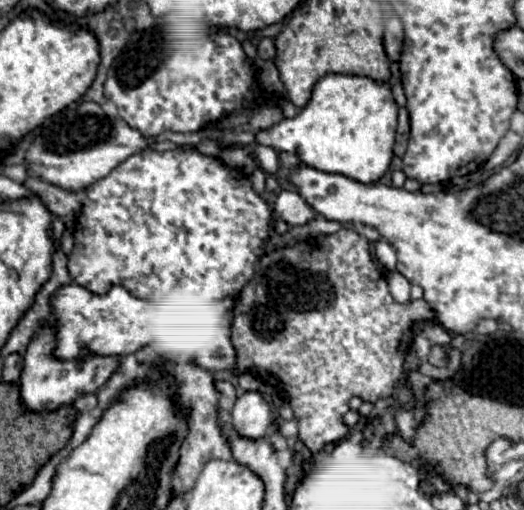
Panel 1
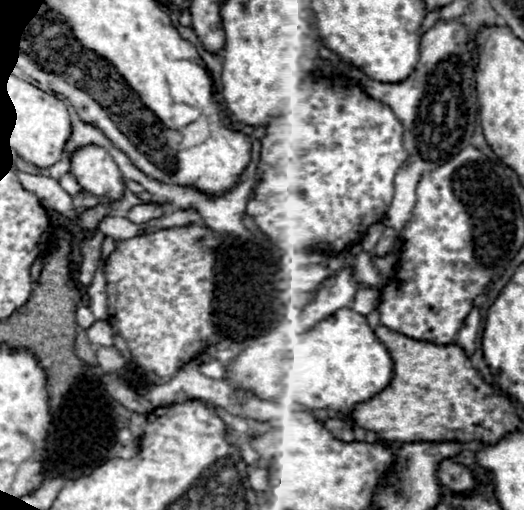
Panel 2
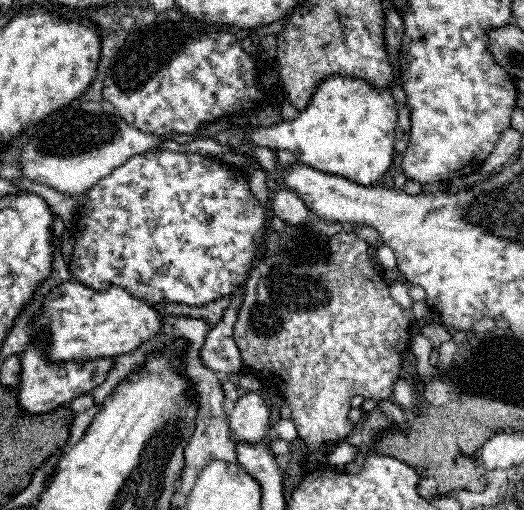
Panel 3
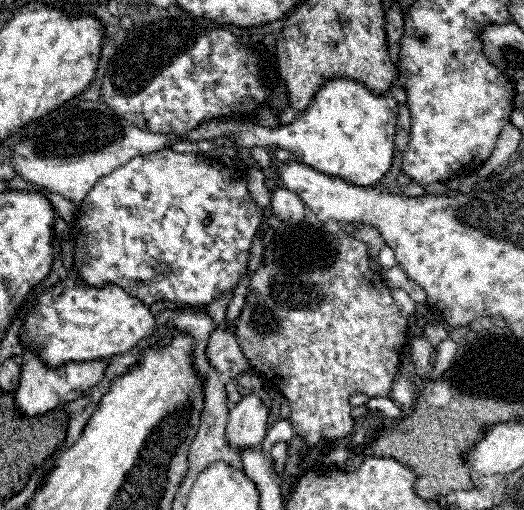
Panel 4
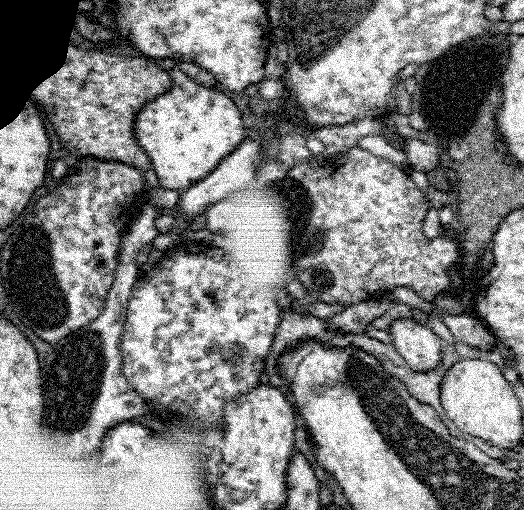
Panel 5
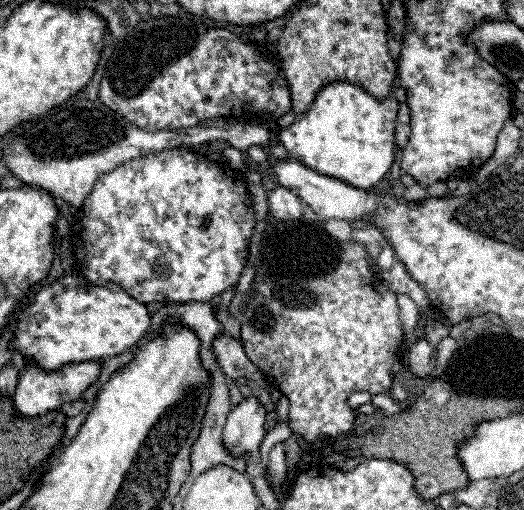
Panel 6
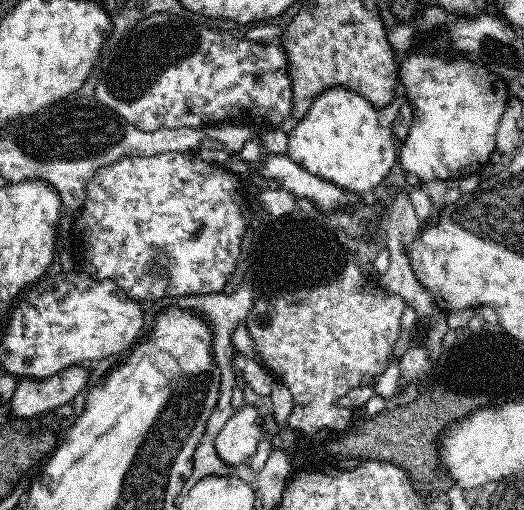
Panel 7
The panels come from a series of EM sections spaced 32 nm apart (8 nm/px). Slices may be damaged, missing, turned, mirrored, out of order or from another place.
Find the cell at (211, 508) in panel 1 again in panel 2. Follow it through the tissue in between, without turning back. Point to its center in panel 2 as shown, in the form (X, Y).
(35, 124)

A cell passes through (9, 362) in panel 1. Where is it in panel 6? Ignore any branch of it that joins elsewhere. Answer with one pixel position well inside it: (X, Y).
(8, 380)

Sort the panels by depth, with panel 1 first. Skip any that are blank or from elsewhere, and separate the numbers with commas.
1, 3, 4, 6, 5, 7, 2

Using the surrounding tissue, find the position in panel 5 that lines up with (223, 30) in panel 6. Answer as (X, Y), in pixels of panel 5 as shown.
(40, 201)

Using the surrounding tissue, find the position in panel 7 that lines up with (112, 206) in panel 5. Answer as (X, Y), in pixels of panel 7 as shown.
(247, 98)

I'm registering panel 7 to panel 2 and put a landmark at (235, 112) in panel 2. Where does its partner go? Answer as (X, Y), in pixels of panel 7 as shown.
(132, 332)

